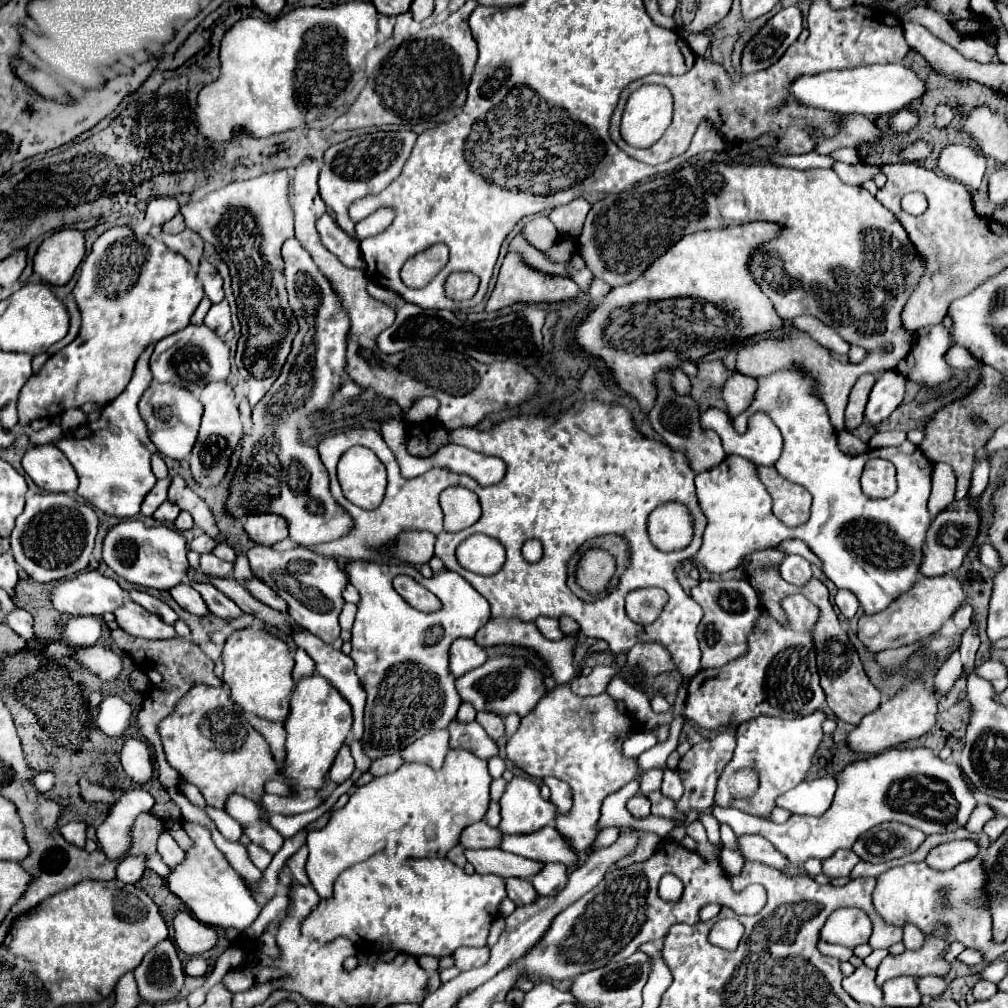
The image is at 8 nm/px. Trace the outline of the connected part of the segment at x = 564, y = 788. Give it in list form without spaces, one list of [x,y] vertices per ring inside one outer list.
[[[544,778],[544,784],[550,788],[552,792],[550,800],[556,804],[558,812],[568,814],[568,810],[572,808],[572,788],[558,778]]]

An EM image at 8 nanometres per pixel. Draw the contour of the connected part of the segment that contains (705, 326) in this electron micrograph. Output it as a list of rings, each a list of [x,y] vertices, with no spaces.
[[[750,222],[742,226],[704,230],[684,236],[664,256],[660,256],[636,282],[612,288],[604,302],[580,324],[578,344],[588,354],[598,356],[608,364],[618,388],[634,396],[646,416],[652,410],[658,394],[656,374],[660,370],[672,370],[672,388],[676,390],[676,394],[688,394],[690,378],[682,370],[678,370],[682,360],[696,362],[698,358],[720,350],[720,340],[724,342],[724,346],[736,346],[744,340],[750,340],[752,336],[784,328],[784,322],[776,314],[770,298],[766,298],[760,286],[756,286],[748,270],[752,254],[764,242],[776,238],[780,230],[782,226],[774,222]]]

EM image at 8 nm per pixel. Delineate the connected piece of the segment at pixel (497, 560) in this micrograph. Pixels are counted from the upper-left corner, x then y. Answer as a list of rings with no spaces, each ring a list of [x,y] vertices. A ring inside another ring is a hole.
[[[475,534],[465,539],[457,548],[459,564],[476,574],[496,574],[504,564],[504,546],[486,534]]]

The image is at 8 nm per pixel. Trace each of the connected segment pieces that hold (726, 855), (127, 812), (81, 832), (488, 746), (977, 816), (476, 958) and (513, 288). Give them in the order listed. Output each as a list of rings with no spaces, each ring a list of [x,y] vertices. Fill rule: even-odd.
[[[728,848],[720,852],[720,866],[726,874],[738,874],[742,870],[742,864],[744,864],[744,858],[738,852],[728,850]]]
[[[144,788],[120,792],[120,798],[110,810],[106,822],[96,830],[98,842],[108,860],[120,860],[128,854],[132,846],[132,824],[136,816],[148,812],[152,806],[154,798]]]
[[[68,822],[60,828],[60,834],[74,846],[78,848],[84,848],[84,842],[86,842],[86,828],[88,824],[86,822]]]
[[[454,720],[448,726],[448,730],[450,730],[450,748],[468,750],[484,760],[490,760],[498,754],[496,742],[492,738],[488,738],[488,734],[484,732],[484,728],[478,722],[460,724]]]
[[[978,804],[976,808],[974,808],[974,812],[972,812],[972,816],[970,816],[970,820],[968,820],[968,824],[966,824],[966,830],[970,830],[970,832],[982,832],[982,828],[984,828],[984,824],[988,822],[988,820],[992,820],[994,816],[998,816],[998,812],[994,810],[994,808],[990,808],[988,804]]]
[[[484,946],[484,948],[460,948],[452,954],[456,958],[456,968],[466,972],[470,968],[476,968],[476,966],[482,966],[488,956],[490,956],[490,950]]]
[[[508,254],[502,268],[500,268],[500,276],[498,276],[498,282],[488,298],[488,304],[486,304],[486,312],[496,312],[496,310],[502,310],[506,306],[512,306],[512,304],[524,303],[541,303],[552,304],[554,302],[562,302],[573,300],[579,293],[579,287],[574,284],[570,278],[558,278],[558,276],[546,276],[546,274],[540,274],[532,268],[528,268],[518,254]]]

